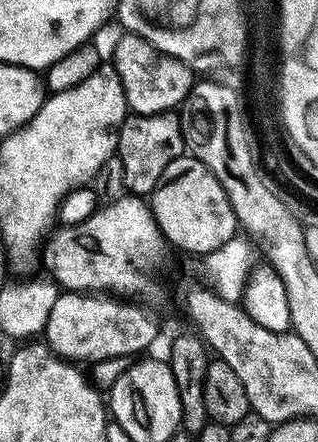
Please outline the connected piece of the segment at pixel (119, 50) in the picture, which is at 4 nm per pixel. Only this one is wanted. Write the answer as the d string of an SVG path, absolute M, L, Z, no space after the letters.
M122 32L120 36L113 45L111 64L123 83L126 106L133 113L167 113L176 110L193 89L194 70L179 59L160 53L139 35Z

